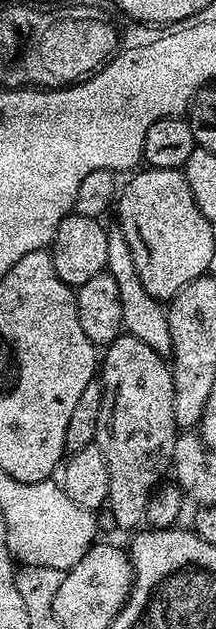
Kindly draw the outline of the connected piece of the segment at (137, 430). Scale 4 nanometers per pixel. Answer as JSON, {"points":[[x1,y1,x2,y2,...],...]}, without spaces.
{"points":[[122,333,111,341,101,354,101,416,97,416,97,432,94,445,105,456,105,468,109,468,109,492,107,502,111,506,111,518,123,530,135,532,146,523,146,508,151,495,164,481,163,473,172,469,173,444,177,427,173,416,173,392,171,367,162,354,153,352,145,340,137,340,129,333]]}

